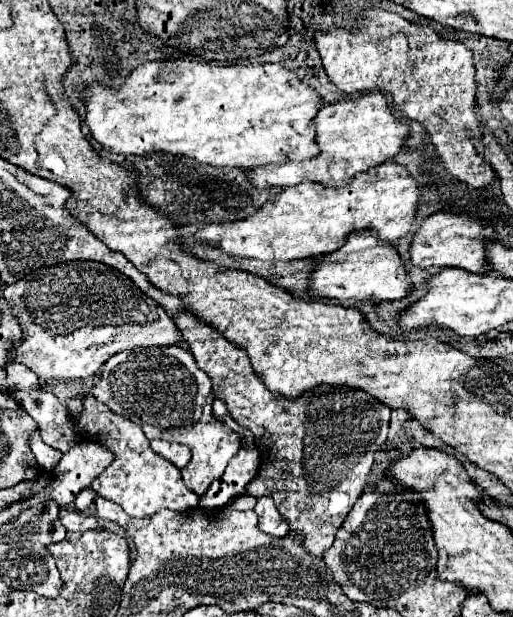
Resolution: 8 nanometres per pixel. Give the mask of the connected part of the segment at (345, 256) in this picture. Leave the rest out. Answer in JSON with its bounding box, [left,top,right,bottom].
[309,232,411,300]

